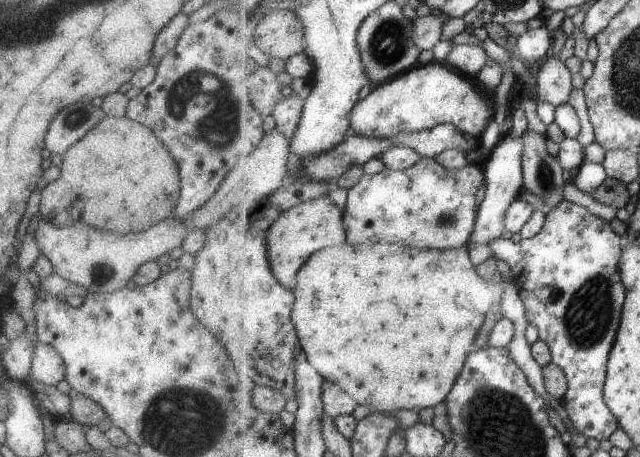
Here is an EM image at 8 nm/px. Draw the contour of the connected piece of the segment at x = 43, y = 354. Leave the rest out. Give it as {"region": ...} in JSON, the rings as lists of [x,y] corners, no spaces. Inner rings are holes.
{"region":[[[37,343],[35,345],[28,378],[43,386],[55,386],[64,379],[61,357],[50,344]]]}

